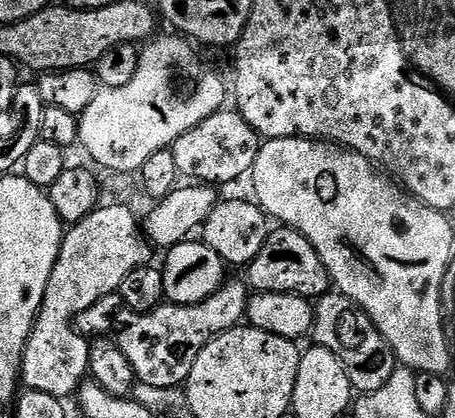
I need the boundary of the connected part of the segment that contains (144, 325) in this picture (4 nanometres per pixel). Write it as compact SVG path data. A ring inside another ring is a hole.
M234 278L227 279L212 298L199 304L164 302L155 312L122 310L114 320L112 339L124 358L132 362L137 383L172 389L185 385L188 374L192 374L192 362L200 358L200 350L220 333L239 327L246 320L248 288L243 281L242 284Z

